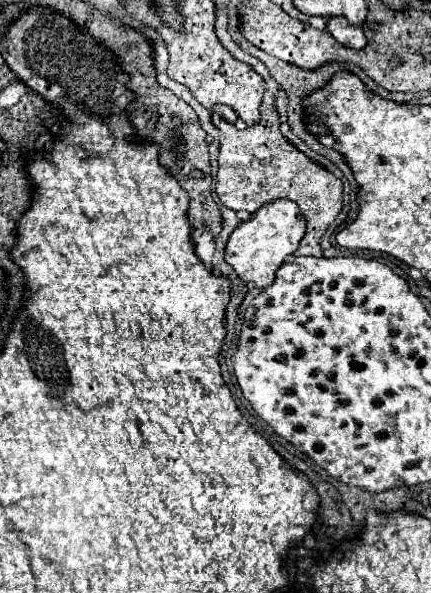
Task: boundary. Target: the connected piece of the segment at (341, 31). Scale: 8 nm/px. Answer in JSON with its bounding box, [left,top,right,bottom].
[328,17,366,49]

